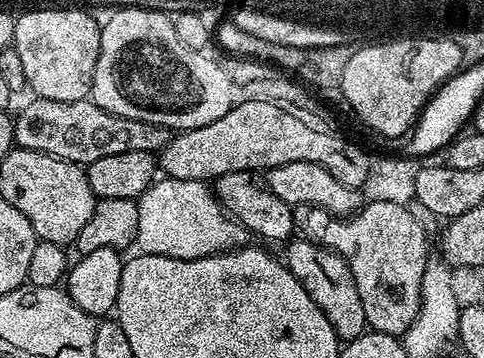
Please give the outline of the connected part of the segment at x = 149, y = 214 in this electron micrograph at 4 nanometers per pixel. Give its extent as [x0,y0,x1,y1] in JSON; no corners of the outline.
[137,181,248,259]

